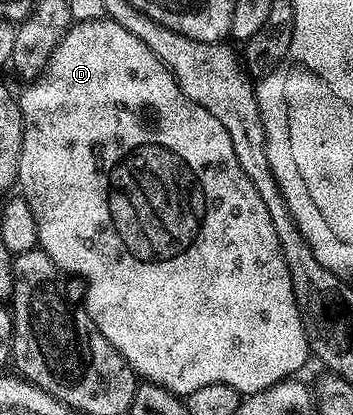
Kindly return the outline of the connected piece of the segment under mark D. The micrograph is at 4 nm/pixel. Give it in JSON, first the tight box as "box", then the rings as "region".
{"box":[17,18,312,398],"region":[[[109,18],[79,20],[67,29],[62,40],[54,48],[45,68],[25,86],[27,88],[20,92],[24,138],[20,150],[17,187],[20,189],[21,195],[25,196],[28,206],[36,218],[38,247],[48,254],[48,258],[52,258],[54,265],[63,273],[69,274],[71,272],[74,276],[83,276],[86,279],[86,300],[84,299],[86,313],[90,315],[92,322],[100,330],[100,334],[104,334],[104,338],[108,338],[110,345],[129,362],[135,373],[143,381],[158,384],[179,398],[192,394],[192,390],[200,390],[200,386],[212,386],[213,384],[232,386],[237,392],[243,394],[263,392],[265,388],[271,388],[274,384],[280,384],[283,380],[298,374],[298,371],[305,366],[306,359],[311,359],[312,353],[310,343],[306,340],[306,331],[302,325],[300,310],[296,306],[292,278],[288,274],[288,266],[284,262],[284,254],[280,250],[280,238],[276,238],[276,226],[272,222],[272,218],[268,218],[268,210],[264,207],[264,201],[261,200],[256,186],[252,186],[252,182],[248,182],[248,174],[244,174],[244,170],[240,170],[240,162],[236,158],[236,153],[232,151],[232,138],[228,138],[228,130],[224,130],[224,126],[220,126],[220,122],[216,122],[216,118],[212,118],[212,114],[208,114],[208,110],[204,110],[204,106],[192,102],[192,98],[188,98],[184,94],[184,90],[180,90],[180,86],[174,81],[173,74],[167,70],[164,62],[160,62],[160,58],[156,58],[156,54],[152,54],[152,50],[148,50],[148,46],[144,46],[144,42],[140,42],[140,38],[136,38],[136,34],[124,30],[124,26],[120,26],[115,20]]]}

